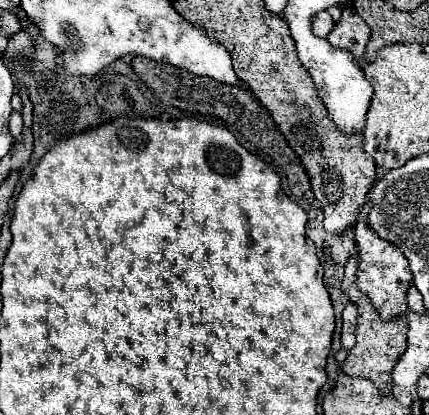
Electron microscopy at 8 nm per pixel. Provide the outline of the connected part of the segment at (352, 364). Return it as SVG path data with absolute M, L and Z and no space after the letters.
M351 273L351 285L343 285L341 289L349 295L349 299L359 307L359 313L361 313L357 329L355 329L357 343L347 355L347 359L343 361L343 371L351 377L369 379L383 395L391 395L391 373L399 357L405 353L405 345L407 345L407 319L405 315L399 315L399 317L393 317L391 321L383 321L383 317L375 313L371 299L365 293L359 293L355 285L355 273Z

